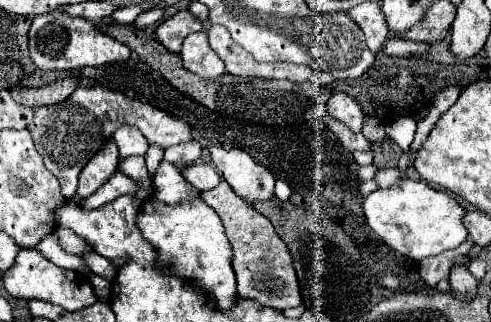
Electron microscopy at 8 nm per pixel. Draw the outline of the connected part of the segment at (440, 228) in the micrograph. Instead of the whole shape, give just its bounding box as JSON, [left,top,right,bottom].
[363,177,467,261]

